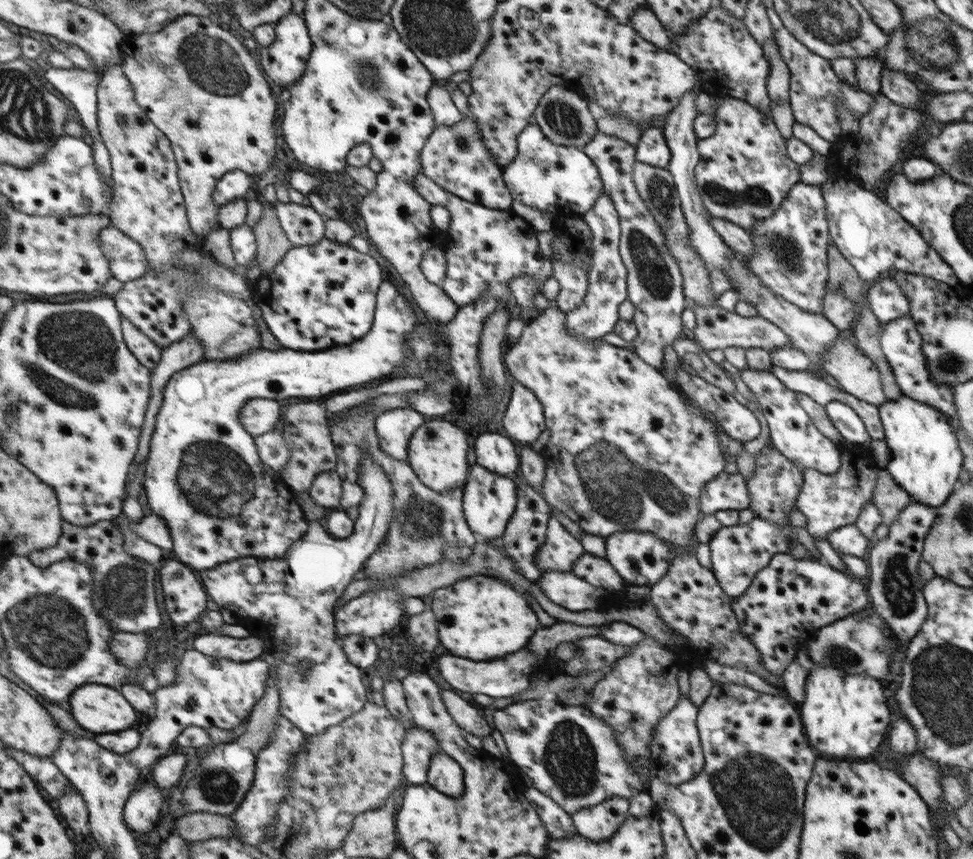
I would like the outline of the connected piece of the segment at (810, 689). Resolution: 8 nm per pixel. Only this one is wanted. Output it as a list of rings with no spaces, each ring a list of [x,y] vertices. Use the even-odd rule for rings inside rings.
[[[818,665],[807,674],[806,696],[800,710],[811,745],[824,754],[824,758],[866,758],[884,742],[884,734],[890,726],[884,686],[870,675],[848,673],[836,665]]]

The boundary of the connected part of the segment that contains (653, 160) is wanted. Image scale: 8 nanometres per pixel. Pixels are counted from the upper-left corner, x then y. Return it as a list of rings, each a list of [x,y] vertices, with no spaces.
[[[659,127],[646,129],[635,147],[638,162],[666,169],[671,161],[671,148],[667,142],[666,134]]]

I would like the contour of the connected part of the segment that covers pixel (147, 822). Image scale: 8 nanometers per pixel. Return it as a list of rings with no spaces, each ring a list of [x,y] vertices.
[[[140,784],[140,788],[131,793],[130,799],[128,799],[128,805],[126,805],[125,818],[132,830],[145,834],[150,832],[160,825],[160,816],[162,816],[162,810],[164,810],[164,804],[166,804],[166,796],[164,792],[154,786],[154,784]]]

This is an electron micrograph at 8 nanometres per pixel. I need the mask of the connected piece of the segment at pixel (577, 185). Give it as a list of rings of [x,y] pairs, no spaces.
[[[533,121],[519,134],[517,151],[517,158],[504,166],[502,173],[512,198],[526,206],[540,208],[552,215],[583,216],[605,192],[599,167],[586,152],[552,142]]]

